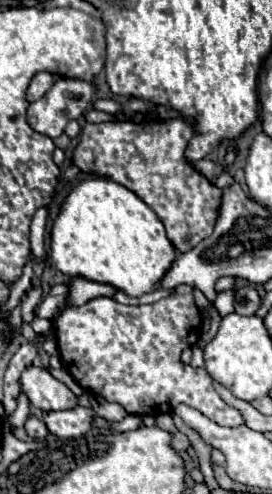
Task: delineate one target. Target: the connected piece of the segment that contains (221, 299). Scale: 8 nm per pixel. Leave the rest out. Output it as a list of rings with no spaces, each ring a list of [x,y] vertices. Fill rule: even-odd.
[[[226,290],[226,292],[220,292],[220,294],[218,294],[218,298],[216,298],[216,302],[214,302],[214,306],[216,306],[216,310],[218,310],[218,314],[220,314],[222,318],[234,312],[232,294],[234,294],[234,290]]]

